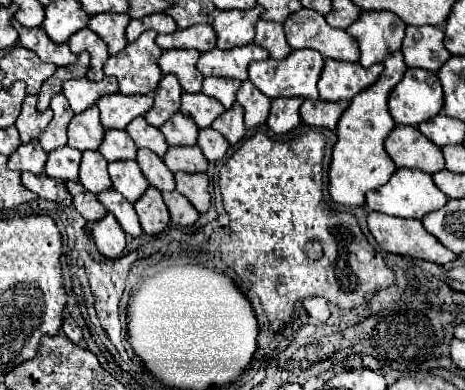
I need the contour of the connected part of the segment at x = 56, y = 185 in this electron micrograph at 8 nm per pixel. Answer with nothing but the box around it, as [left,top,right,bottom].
[21,172,71,206]

